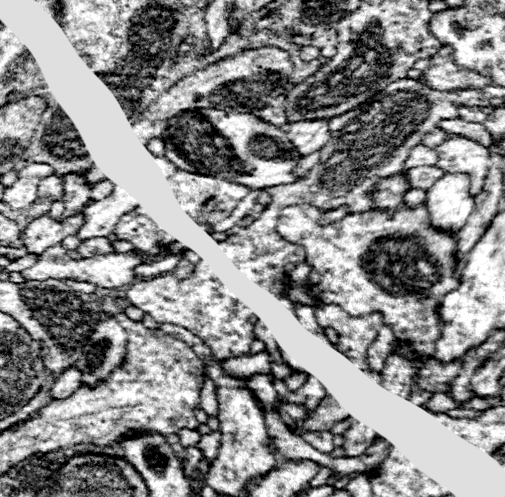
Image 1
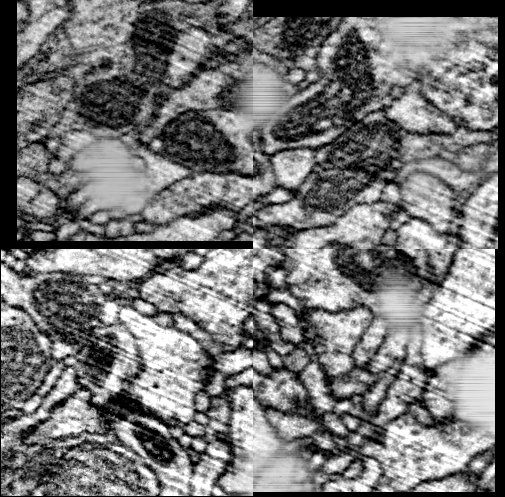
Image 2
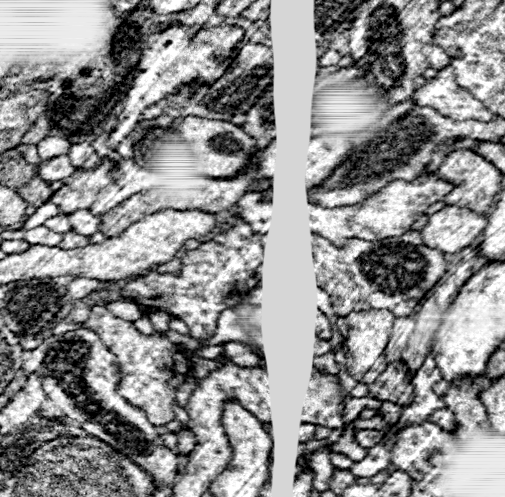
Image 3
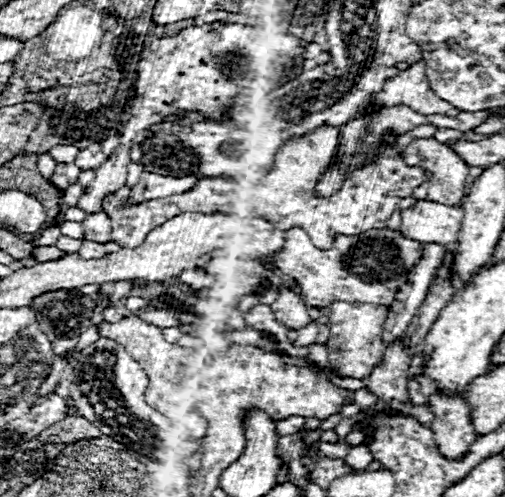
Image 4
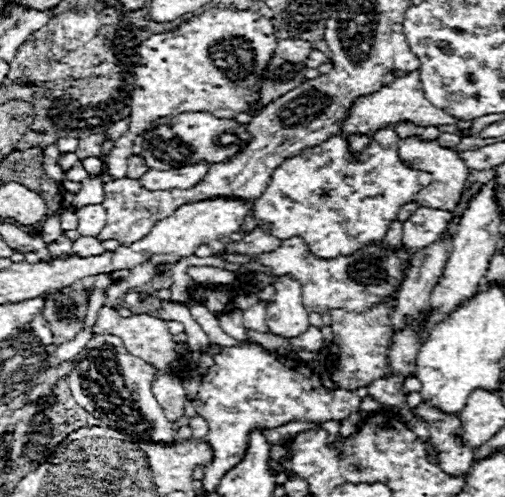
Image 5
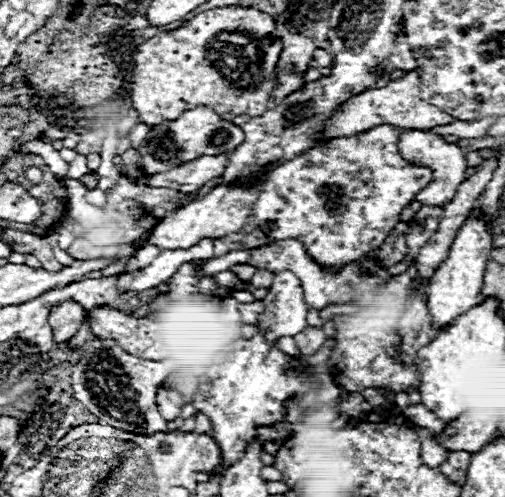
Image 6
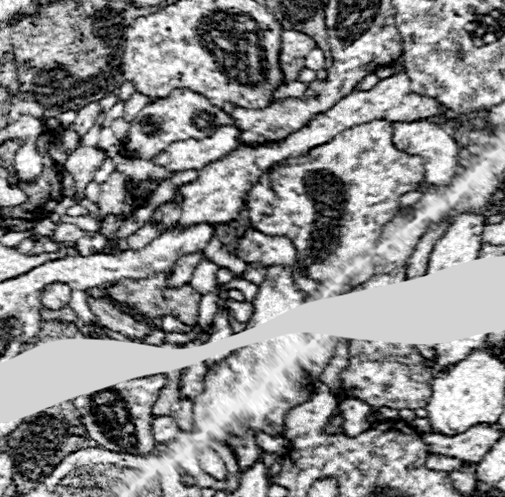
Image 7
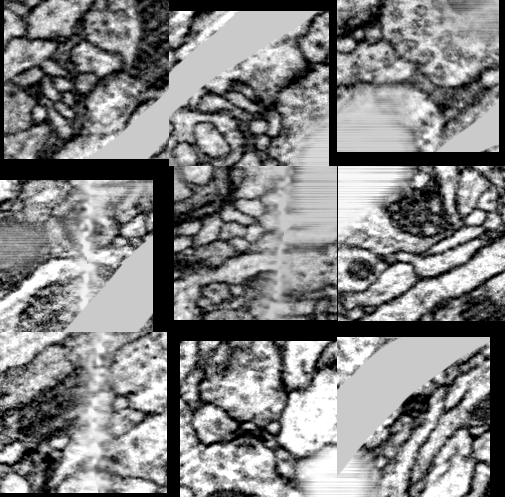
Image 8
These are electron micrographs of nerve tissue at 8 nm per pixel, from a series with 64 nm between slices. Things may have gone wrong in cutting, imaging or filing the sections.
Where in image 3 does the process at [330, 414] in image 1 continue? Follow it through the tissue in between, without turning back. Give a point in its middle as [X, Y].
[395, 386]

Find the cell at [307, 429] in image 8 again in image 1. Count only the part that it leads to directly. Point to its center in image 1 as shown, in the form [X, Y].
[504, 262]

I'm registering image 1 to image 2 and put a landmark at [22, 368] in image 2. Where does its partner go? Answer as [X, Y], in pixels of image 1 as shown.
[18, 372]

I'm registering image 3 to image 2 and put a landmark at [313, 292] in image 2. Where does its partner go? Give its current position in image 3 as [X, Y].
[345, 298]

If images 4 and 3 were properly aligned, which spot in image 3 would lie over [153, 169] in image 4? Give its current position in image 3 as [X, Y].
[140, 162]

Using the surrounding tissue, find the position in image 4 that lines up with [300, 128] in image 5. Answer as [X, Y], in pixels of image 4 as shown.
[301, 121]

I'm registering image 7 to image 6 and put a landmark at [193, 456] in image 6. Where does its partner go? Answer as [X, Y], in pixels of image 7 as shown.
[200, 469]

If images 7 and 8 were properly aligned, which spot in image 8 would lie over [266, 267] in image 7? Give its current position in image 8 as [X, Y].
[99, 79]

